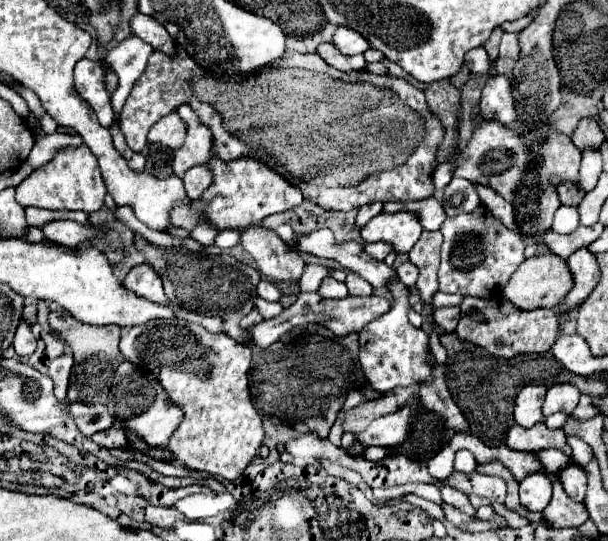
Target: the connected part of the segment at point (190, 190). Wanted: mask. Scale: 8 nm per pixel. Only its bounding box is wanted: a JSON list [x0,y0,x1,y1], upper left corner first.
[184,165,212,199]

